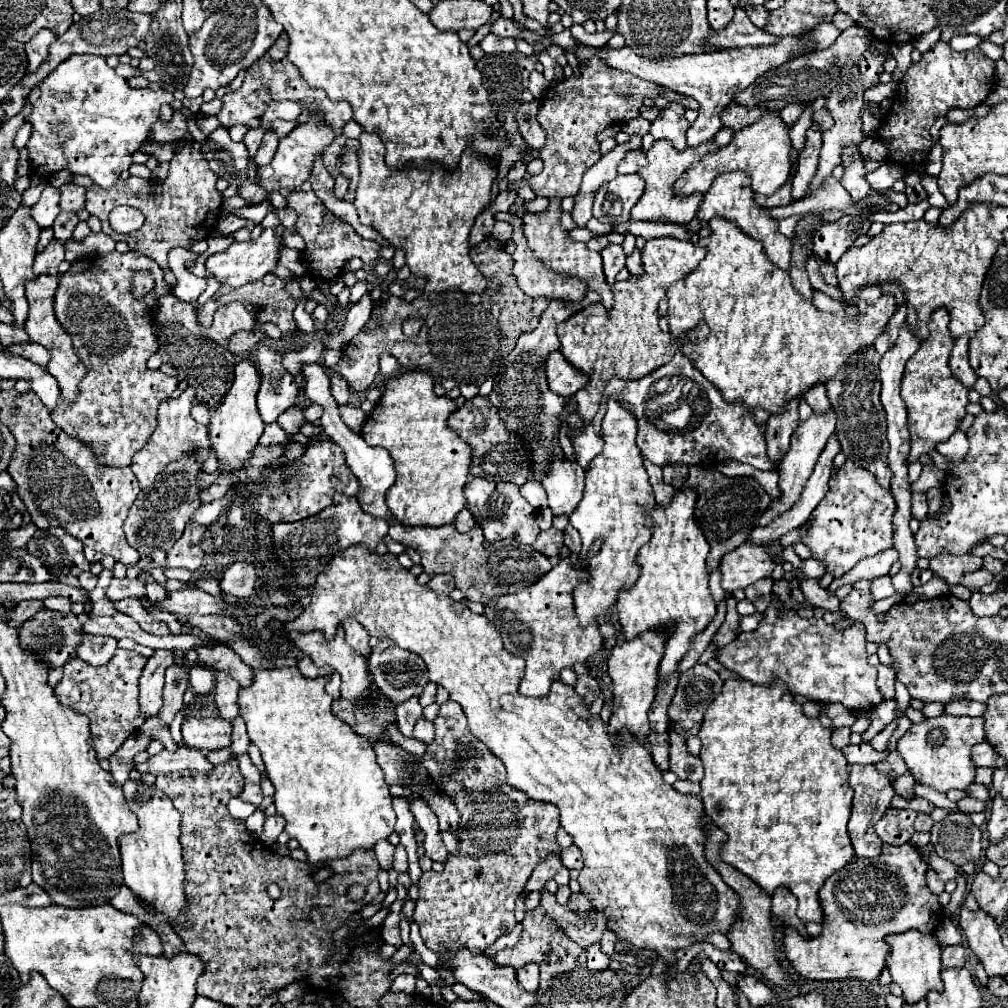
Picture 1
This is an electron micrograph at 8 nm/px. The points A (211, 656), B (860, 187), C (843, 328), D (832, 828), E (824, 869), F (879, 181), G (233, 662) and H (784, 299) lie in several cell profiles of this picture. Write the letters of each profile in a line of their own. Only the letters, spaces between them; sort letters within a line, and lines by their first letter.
A G
B
C H
D E
F

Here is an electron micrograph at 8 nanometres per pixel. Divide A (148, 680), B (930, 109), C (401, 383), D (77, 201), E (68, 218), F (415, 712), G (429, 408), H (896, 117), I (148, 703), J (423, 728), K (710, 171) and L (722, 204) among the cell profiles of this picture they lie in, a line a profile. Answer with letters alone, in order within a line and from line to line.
A I
B H
C G
D
E
F
J
K
L

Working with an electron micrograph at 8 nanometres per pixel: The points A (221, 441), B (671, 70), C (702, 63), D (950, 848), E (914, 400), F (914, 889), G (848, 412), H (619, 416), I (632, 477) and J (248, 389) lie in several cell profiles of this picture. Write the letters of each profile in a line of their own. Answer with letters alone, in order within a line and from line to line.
A J
B C
D
E
F
G
H I

